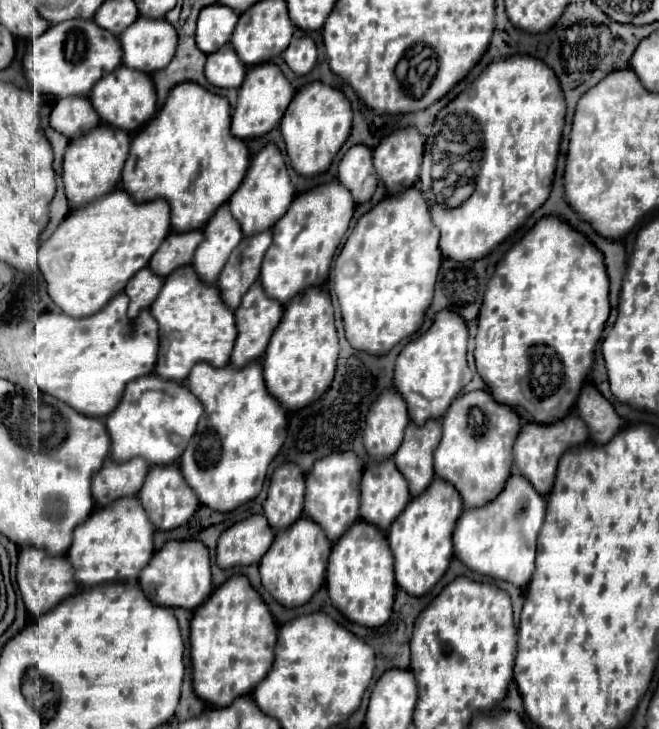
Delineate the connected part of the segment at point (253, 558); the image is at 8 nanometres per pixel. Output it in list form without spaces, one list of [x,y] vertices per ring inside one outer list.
[[[252,514],[220,534],[216,562],[222,568],[236,564],[256,564],[266,554],[272,538],[274,530],[268,526],[264,514]]]

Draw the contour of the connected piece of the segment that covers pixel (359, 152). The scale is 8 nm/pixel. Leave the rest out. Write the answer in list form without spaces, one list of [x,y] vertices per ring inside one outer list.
[[[354,144],[338,164],[338,180],[352,190],[358,204],[370,200],[378,182],[372,166],[372,150],[364,144]]]

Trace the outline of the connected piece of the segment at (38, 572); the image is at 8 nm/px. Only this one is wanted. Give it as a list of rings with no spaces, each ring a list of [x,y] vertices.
[[[34,546],[20,548],[16,582],[20,588],[22,600],[26,604],[26,610],[34,616],[40,616],[40,614],[52,610],[60,600],[64,600],[66,596],[72,596],[78,590],[78,584],[74,582],[74,574],[72,574],[72,566],[70,566],[68,558],[66,556],[50,556],[46,550],[34,548]]]

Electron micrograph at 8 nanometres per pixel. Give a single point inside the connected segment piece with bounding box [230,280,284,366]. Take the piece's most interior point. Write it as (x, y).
(256, 317)

